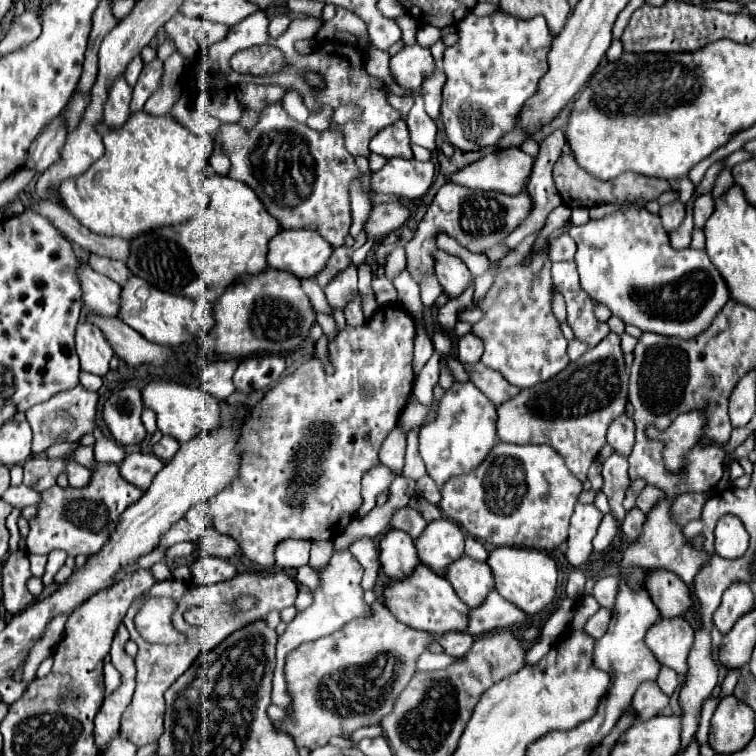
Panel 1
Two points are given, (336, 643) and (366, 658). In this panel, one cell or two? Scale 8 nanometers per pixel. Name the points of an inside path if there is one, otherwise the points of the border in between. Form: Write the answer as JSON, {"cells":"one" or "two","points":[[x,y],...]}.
{"cells":"one","points":[[351,649]]}

